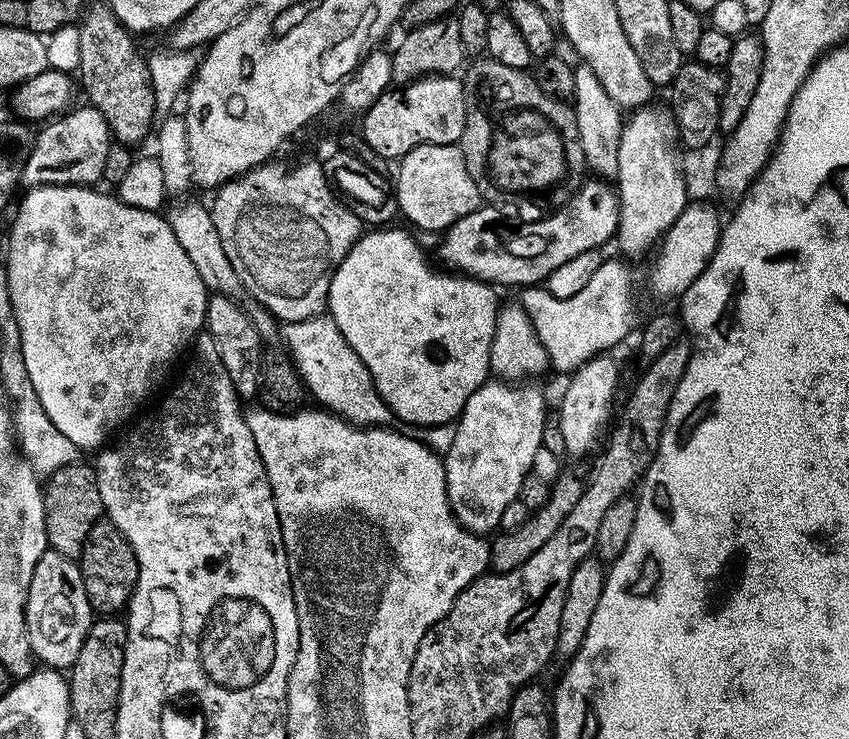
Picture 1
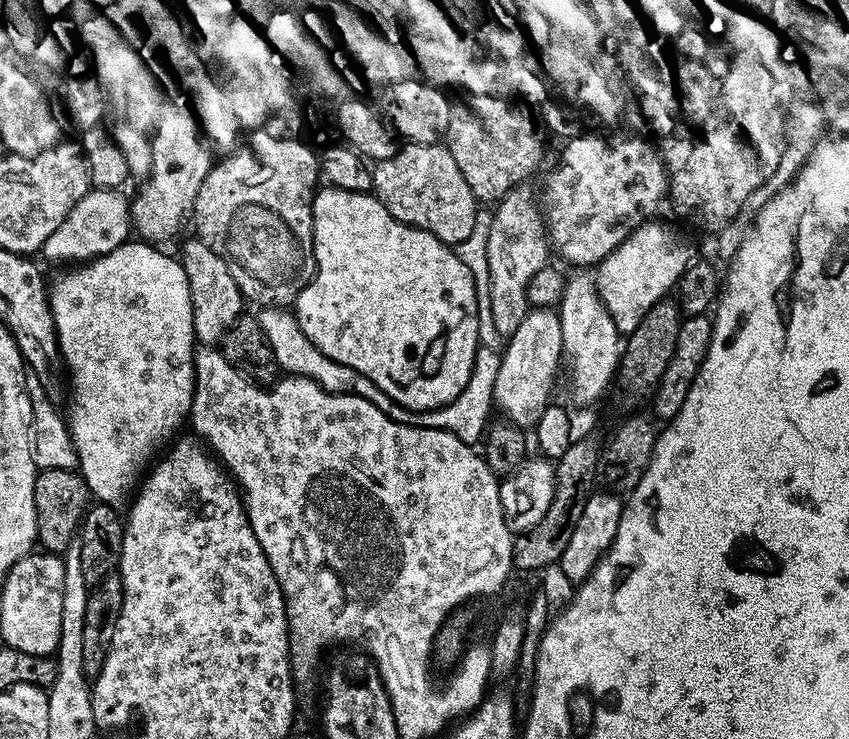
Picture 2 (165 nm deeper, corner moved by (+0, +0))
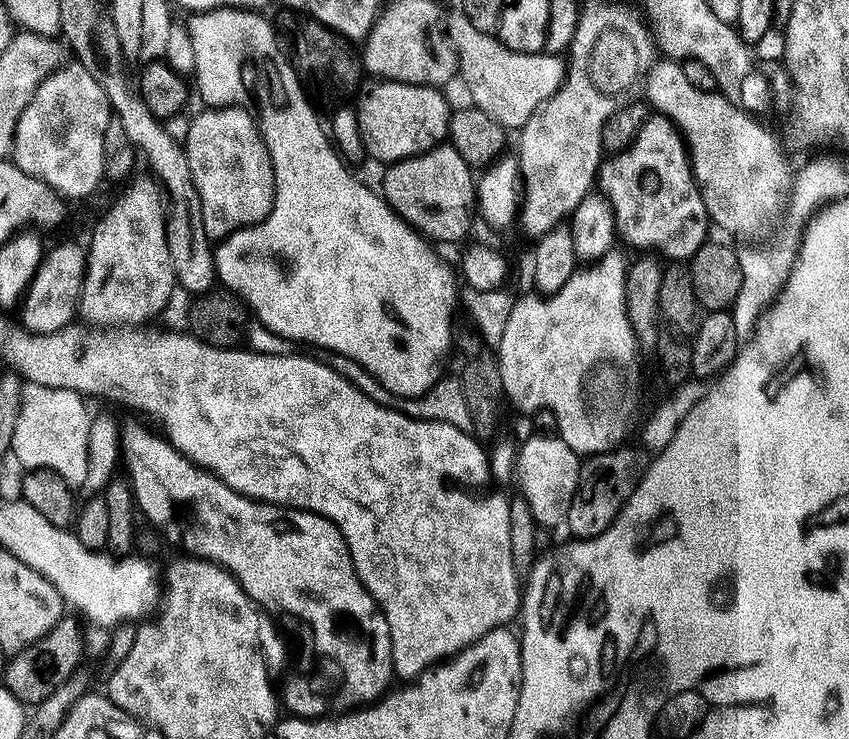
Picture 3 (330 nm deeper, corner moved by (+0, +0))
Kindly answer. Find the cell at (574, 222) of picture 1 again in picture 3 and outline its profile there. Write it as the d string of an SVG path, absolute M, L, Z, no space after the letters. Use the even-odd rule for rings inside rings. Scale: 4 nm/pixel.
M652 114L645 119L632 143L623 152L609 155L598 173L598 192L607 200L616 219L616 234L636 250L651 250L672 262L691 261L692 255L709 239L710 221L700 186L692 176L684 138L667 116Z

